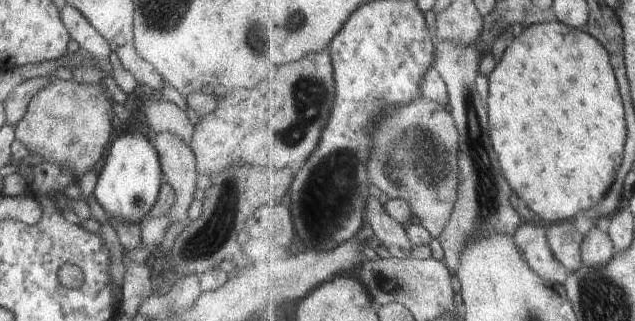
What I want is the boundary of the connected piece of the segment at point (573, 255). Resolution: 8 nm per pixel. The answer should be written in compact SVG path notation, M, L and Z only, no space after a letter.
M573 221L551 225L546 230L546 237L548 237L550 248L554 251L554 256L562 261L569 275L584 269L582 243L585 237L576 229Z

